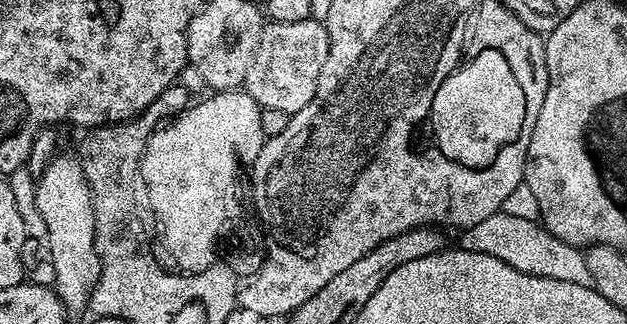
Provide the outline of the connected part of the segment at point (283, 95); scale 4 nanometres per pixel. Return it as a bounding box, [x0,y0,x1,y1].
[242,17,329,116]

